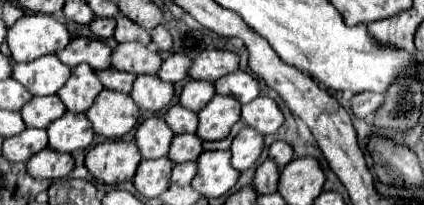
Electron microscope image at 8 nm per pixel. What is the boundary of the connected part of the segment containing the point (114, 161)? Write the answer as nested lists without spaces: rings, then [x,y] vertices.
[[[125,140],[101,142],[93,146],[85,156],[85,166],[89,168],[89,172],[105,184],[131,180],[139,162],[141,154],[137,150],[137,144]]]

